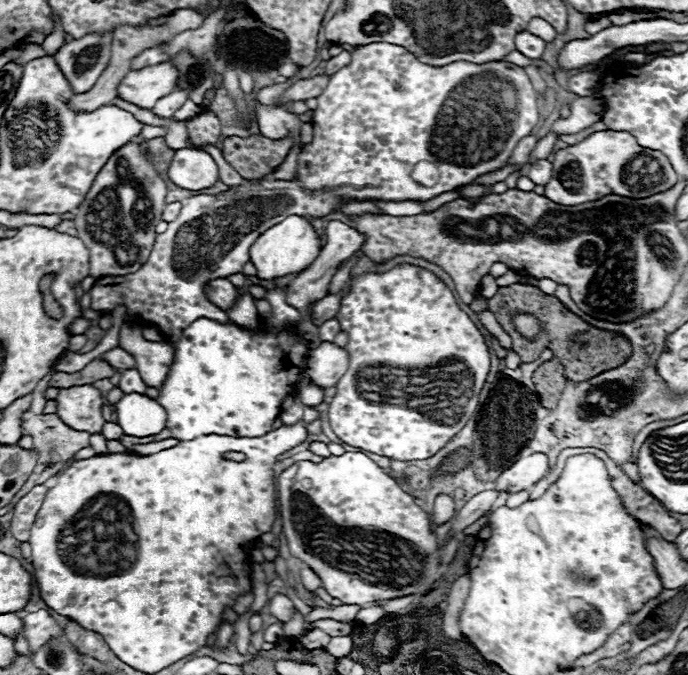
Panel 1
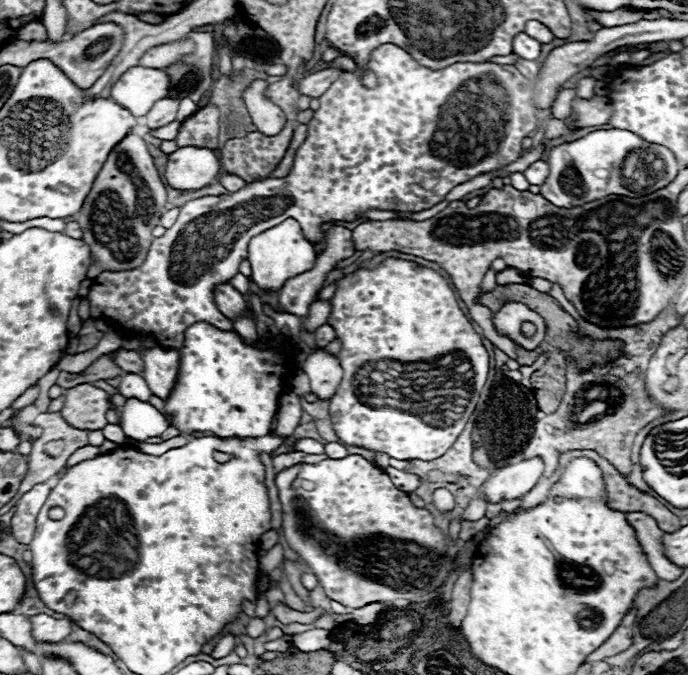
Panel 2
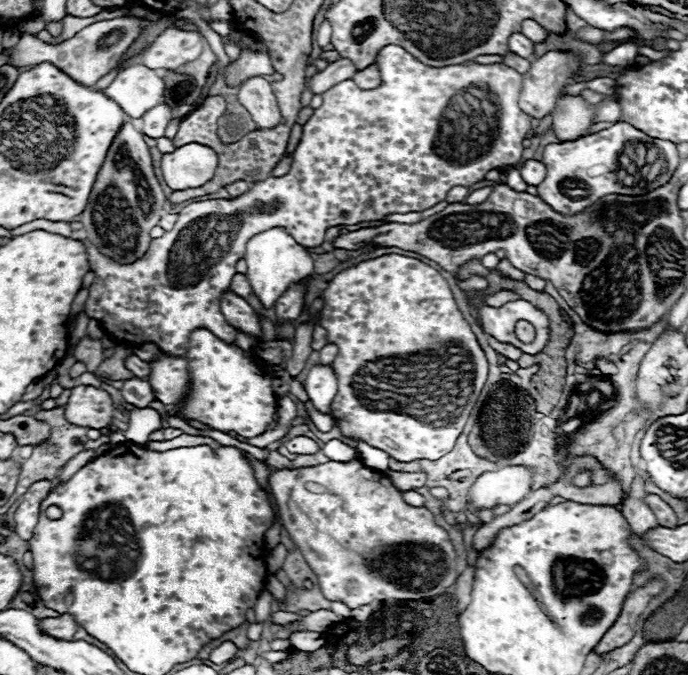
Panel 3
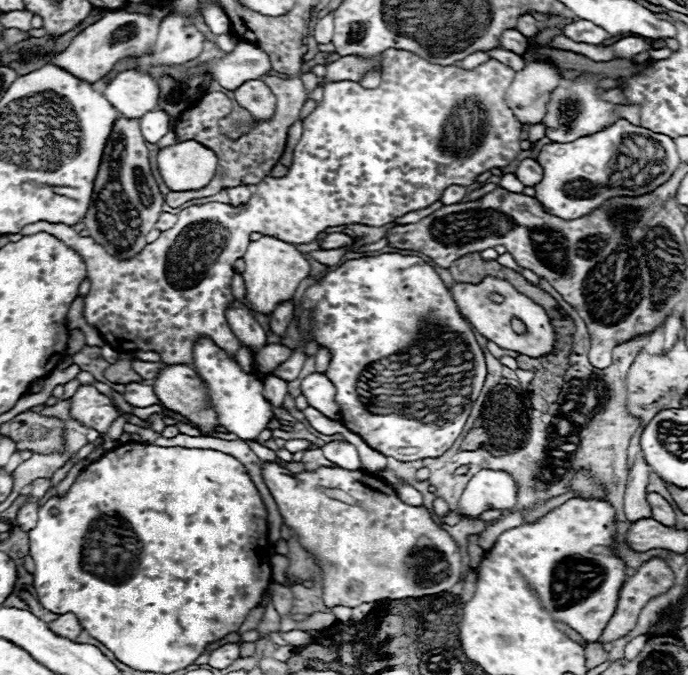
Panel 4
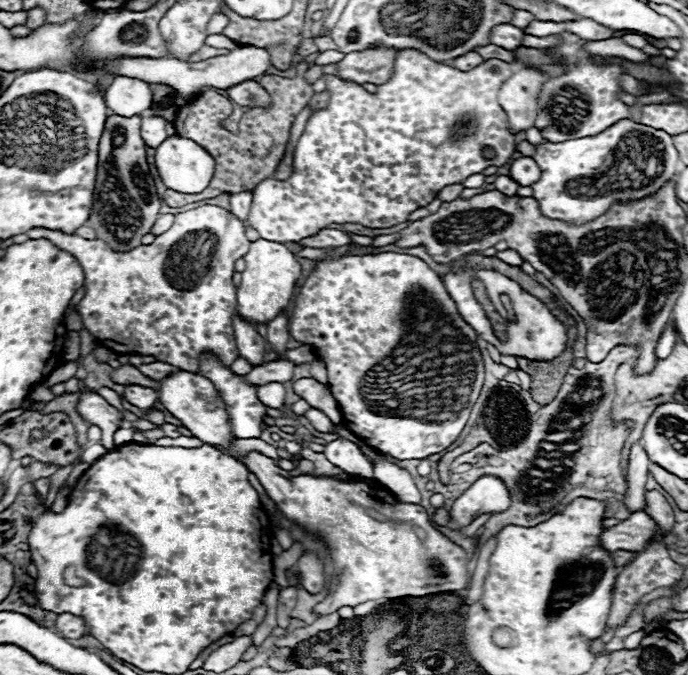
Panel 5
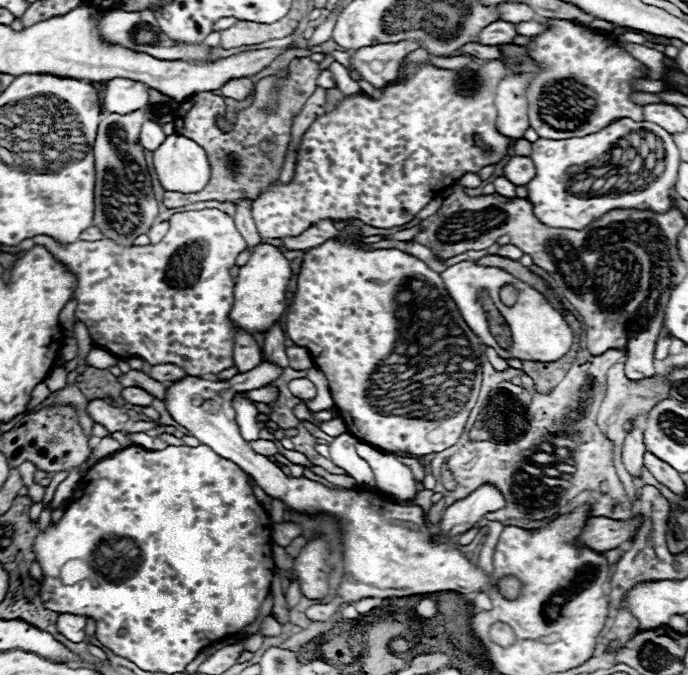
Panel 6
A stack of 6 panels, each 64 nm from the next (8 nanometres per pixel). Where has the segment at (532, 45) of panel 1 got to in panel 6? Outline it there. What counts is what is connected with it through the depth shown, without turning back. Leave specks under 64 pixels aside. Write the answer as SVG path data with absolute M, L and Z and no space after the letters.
M492 22L488 24L480 36L478 36L478 42L484 44L484 46L496 46L496 44L512 44L512 38L516 36L516 30L510 22Z

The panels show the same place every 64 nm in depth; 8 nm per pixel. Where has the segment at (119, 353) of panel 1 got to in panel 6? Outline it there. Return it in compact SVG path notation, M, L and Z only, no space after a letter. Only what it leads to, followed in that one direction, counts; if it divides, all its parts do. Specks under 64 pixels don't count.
M158 364L158 366L152 366L150 376L158 382L176 382L176 380L182 380L184 376L188 376L188 372L176 364Z

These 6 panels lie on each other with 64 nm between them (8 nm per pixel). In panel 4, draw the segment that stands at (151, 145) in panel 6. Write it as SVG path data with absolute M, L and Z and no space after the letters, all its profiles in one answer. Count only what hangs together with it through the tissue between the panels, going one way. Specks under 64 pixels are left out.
M156 110L156 112L148 112L146 116L140 118L140 128L142 128L142 136L146 142L150 144L158 144L158 140L168 132L170 126L170 118L166 112Z

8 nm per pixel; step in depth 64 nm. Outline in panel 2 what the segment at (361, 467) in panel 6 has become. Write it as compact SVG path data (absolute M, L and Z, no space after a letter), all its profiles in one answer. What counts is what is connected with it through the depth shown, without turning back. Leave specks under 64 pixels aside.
M328 442L324 446L324 452L328 458L346 458L348 456L348 450L342 442Z

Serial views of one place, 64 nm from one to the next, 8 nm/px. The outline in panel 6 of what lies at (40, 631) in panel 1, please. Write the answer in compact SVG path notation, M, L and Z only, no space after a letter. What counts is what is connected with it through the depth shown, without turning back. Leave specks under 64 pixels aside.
M60 614L58 616L58 632L72 642L84 642L86 640L84 626L86 626L84 616L76 616L76 614Z

